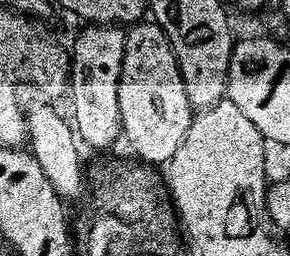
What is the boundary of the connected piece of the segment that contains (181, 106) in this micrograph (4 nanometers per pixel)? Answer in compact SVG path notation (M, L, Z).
M145 19L134 24L125 34L125 54L119 79L119 115L124 140L129 140L130 147L137 152L134 154L140 160L146 163L168 163L175 155L179 143L183 143L183 135L187 135L187 127L193 121L193 114L168 36L152 20Z

